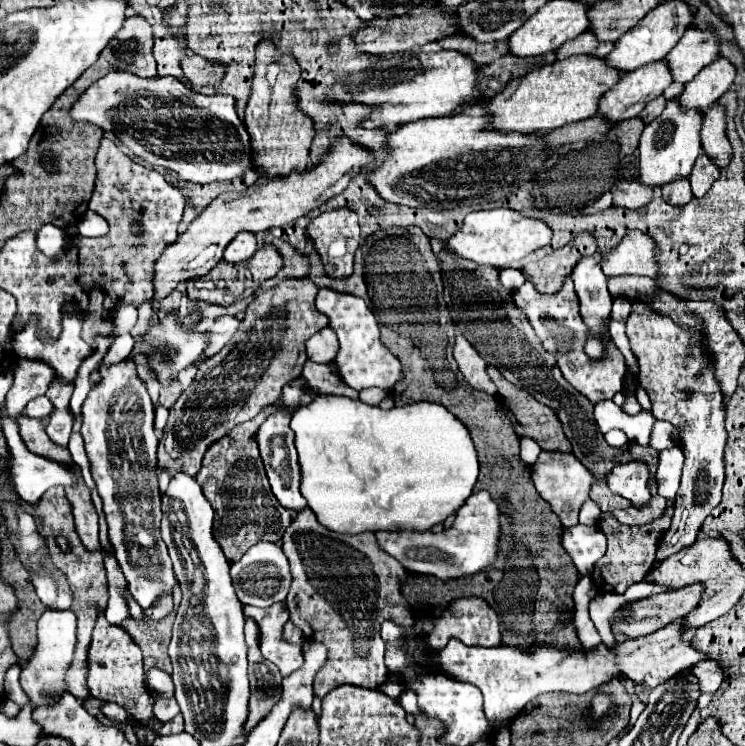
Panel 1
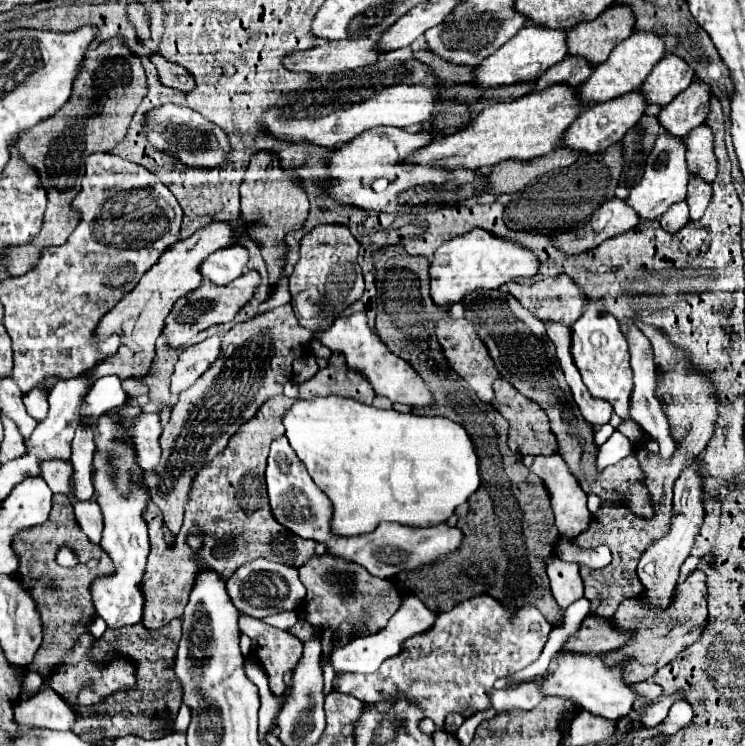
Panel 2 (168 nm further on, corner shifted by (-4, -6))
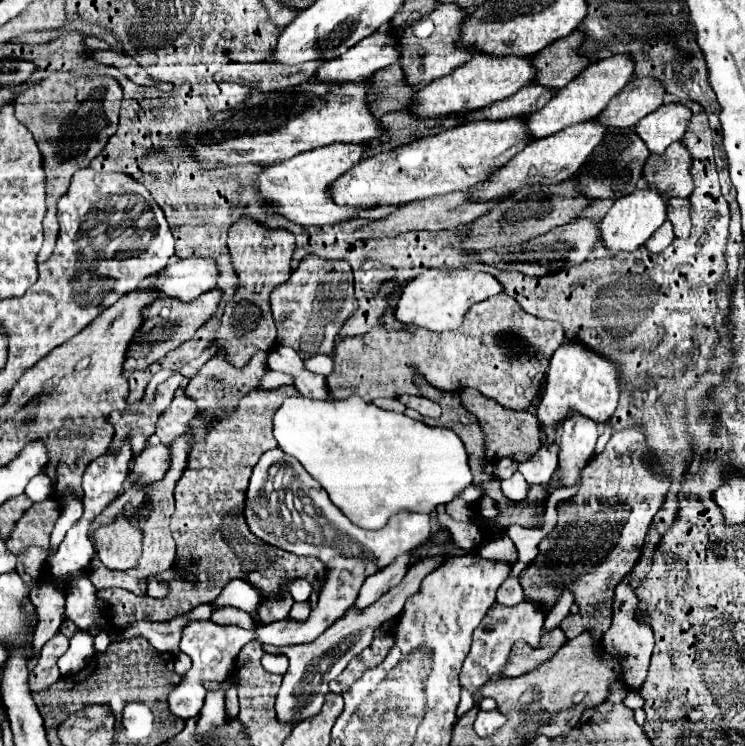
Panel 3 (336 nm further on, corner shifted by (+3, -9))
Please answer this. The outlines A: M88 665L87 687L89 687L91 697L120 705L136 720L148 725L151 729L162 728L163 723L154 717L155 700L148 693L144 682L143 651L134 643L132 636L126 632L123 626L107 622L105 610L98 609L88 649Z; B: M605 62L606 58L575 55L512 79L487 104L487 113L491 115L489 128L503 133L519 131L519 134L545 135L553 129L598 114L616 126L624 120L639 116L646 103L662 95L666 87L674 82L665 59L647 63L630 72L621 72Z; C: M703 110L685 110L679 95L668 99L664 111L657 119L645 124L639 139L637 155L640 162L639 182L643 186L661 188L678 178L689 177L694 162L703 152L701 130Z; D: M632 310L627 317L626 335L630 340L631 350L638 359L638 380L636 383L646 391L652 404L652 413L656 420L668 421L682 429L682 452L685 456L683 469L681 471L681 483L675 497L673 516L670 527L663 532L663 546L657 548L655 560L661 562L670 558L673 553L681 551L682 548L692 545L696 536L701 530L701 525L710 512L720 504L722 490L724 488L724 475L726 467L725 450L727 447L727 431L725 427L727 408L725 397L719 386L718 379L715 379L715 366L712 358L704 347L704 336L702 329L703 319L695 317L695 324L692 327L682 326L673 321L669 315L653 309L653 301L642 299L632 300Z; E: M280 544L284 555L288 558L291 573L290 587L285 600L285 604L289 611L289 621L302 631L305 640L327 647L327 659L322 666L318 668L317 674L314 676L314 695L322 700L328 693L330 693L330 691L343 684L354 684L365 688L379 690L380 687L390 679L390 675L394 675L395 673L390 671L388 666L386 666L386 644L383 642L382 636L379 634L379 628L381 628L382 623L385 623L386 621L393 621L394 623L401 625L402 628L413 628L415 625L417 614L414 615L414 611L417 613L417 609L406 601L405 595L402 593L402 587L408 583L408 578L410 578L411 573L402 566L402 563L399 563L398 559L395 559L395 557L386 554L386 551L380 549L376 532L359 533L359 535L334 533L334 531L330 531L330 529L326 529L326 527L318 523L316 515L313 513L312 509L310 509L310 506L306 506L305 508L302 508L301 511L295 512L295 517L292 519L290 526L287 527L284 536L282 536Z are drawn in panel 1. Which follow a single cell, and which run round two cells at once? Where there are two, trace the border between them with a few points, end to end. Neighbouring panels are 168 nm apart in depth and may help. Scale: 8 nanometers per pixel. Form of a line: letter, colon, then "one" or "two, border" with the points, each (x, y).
A: one
B: two, border (621, 72), (617, 81), (598, 102), (597, 111), (599, 113)
C: one
D: one
E: one

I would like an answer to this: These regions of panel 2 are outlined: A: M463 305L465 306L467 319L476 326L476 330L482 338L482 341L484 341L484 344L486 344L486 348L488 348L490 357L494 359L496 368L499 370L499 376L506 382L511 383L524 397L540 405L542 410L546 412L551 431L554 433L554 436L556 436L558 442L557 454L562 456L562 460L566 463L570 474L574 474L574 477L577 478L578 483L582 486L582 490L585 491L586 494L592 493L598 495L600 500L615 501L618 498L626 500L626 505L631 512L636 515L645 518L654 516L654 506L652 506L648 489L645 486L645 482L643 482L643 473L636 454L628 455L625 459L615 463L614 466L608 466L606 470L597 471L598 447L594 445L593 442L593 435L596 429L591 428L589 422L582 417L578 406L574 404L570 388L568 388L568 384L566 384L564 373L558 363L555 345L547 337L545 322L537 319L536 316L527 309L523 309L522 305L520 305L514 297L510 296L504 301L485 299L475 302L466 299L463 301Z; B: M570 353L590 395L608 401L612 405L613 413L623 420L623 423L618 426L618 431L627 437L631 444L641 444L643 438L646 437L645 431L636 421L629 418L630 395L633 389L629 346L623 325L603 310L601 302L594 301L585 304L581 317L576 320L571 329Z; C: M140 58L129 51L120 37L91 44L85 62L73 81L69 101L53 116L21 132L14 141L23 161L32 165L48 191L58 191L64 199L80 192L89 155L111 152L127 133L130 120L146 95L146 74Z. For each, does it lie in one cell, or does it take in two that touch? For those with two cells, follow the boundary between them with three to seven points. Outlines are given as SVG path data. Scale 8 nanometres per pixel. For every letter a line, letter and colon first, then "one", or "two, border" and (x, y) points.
A: one
B: one
C: one

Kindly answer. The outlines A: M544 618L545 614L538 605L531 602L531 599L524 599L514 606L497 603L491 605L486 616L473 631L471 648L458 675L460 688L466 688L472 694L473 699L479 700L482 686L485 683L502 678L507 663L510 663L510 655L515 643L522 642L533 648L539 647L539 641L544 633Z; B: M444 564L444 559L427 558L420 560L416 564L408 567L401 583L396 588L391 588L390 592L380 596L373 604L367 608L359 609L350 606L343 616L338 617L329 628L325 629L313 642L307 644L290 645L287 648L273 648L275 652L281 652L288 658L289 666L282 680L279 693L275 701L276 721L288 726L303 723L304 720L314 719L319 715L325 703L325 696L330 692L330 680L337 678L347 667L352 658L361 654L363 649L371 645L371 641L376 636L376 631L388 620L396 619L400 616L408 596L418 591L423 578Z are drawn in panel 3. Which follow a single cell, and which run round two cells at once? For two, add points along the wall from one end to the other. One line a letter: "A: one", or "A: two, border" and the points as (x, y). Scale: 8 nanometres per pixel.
A: one
B: one

